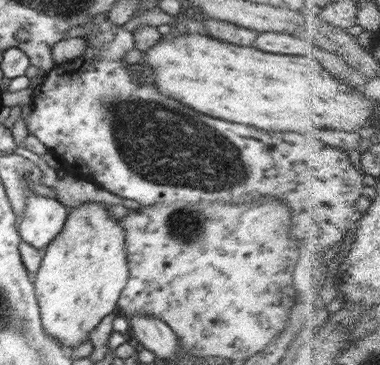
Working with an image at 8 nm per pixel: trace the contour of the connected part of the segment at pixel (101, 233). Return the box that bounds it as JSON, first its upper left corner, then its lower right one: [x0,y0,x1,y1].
[35,202,129,349]

